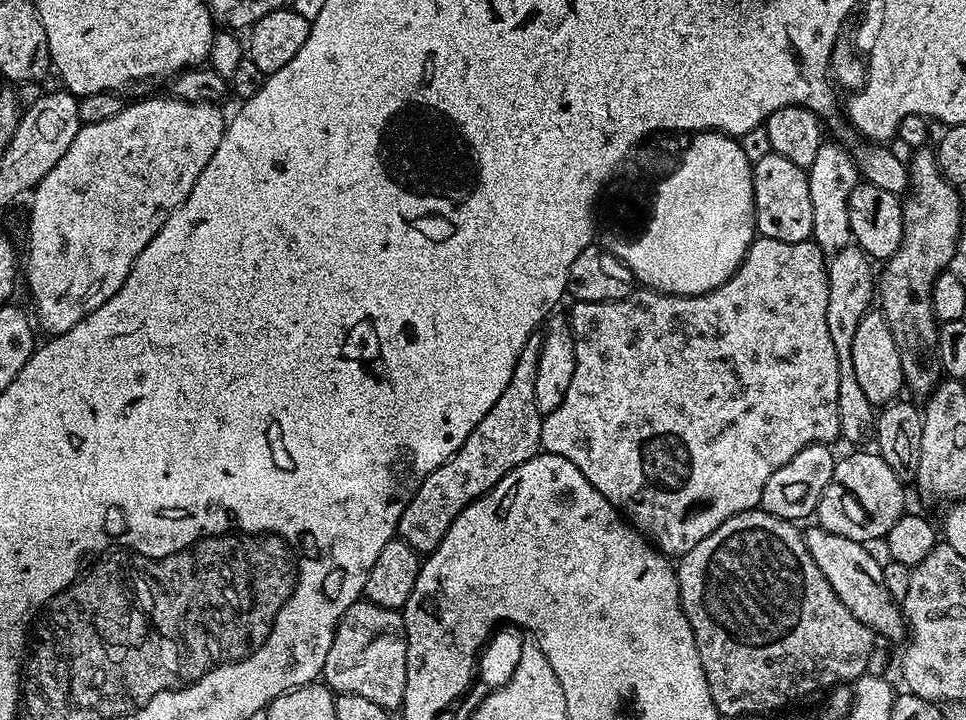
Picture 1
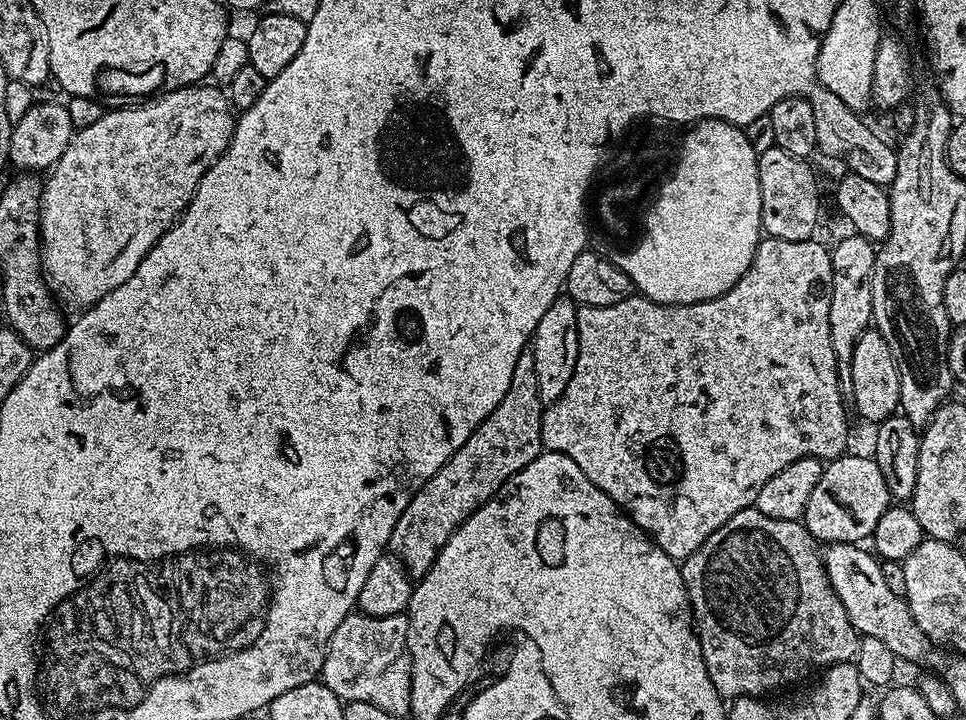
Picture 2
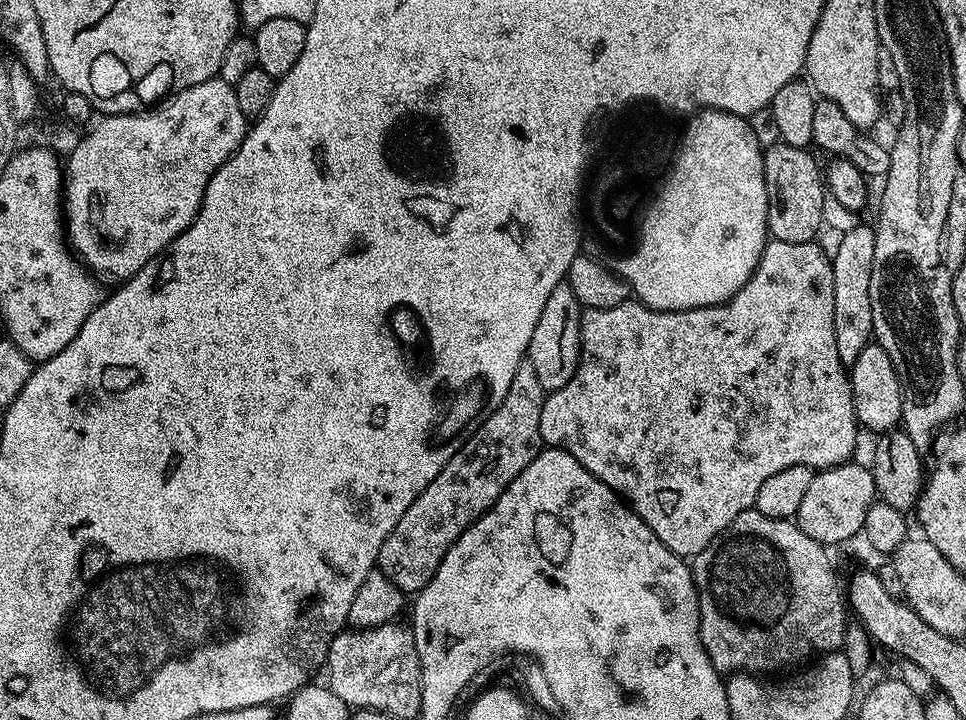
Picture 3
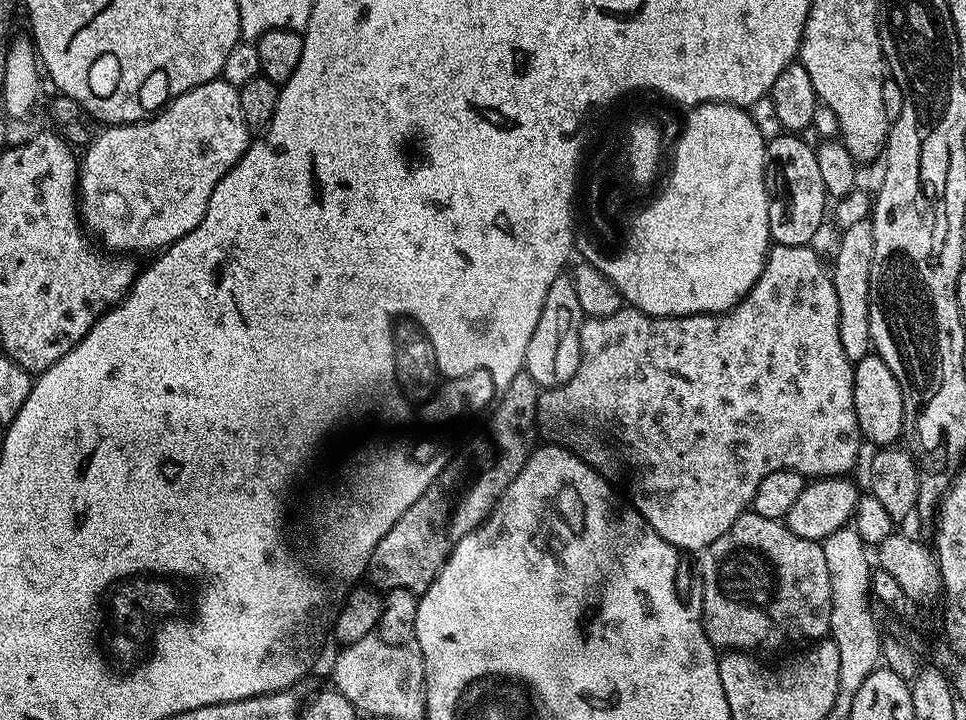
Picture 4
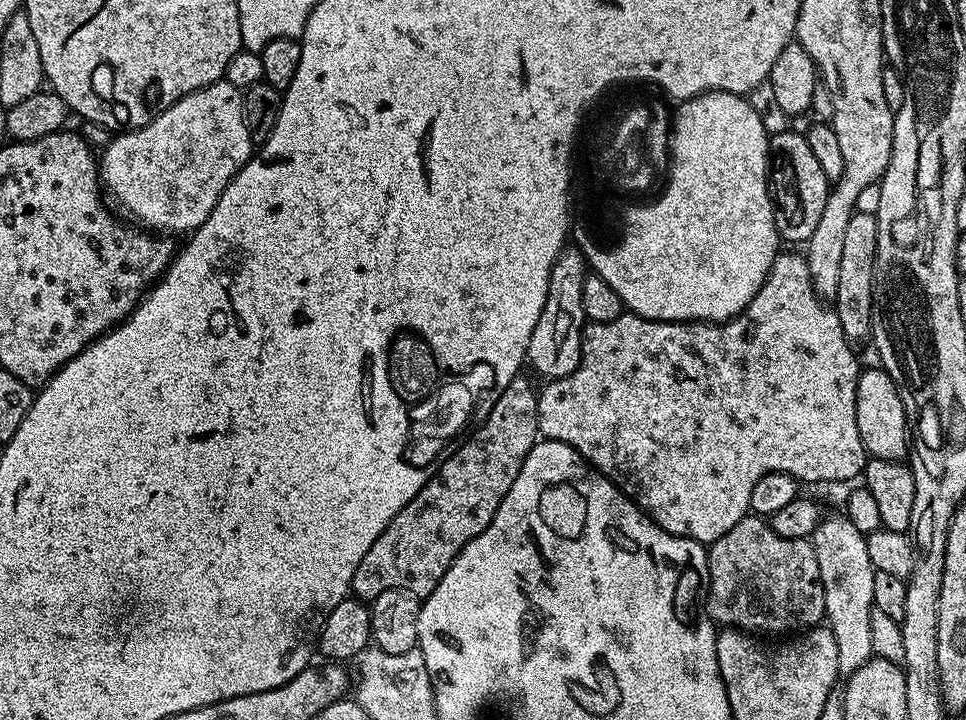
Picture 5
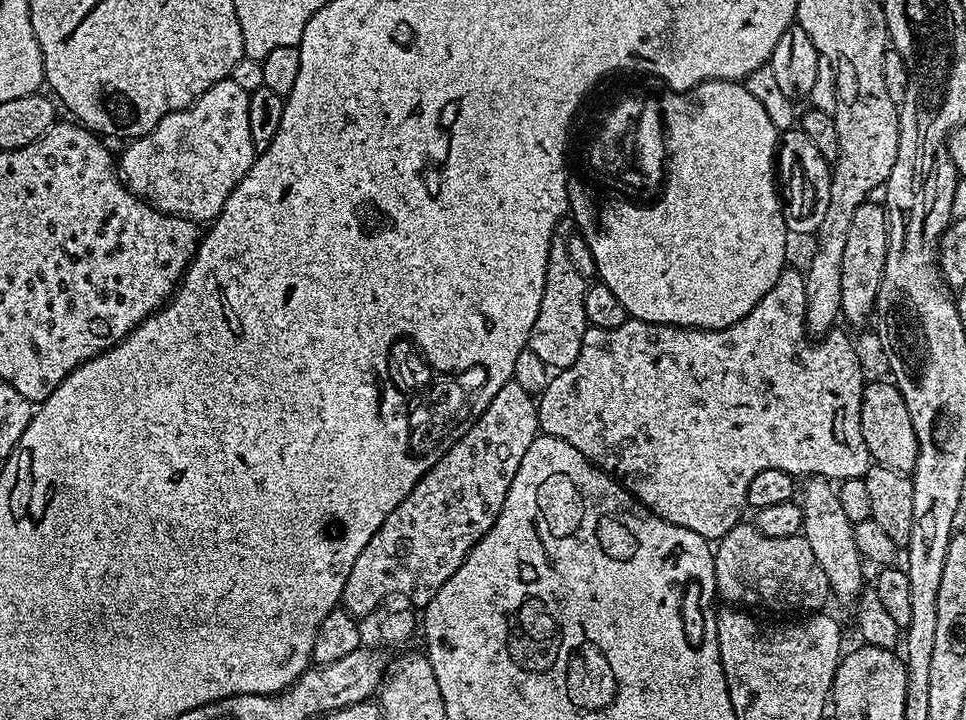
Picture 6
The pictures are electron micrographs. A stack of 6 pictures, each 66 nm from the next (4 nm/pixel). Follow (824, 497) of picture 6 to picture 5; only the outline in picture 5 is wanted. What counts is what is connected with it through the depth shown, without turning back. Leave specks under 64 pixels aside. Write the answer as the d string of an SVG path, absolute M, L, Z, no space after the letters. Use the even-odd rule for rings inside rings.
M847 514L839 515L825 515L821 519L820 525L812 531L810 543L814 550L814 556L818 558L818 572L824 587L826 622L838 644L839 672L842 676L849 676L873 657L871 614L874 607L874 574L877 570L870 562L867 535L860 532L858 526L854 526L854 522L850 522Z

